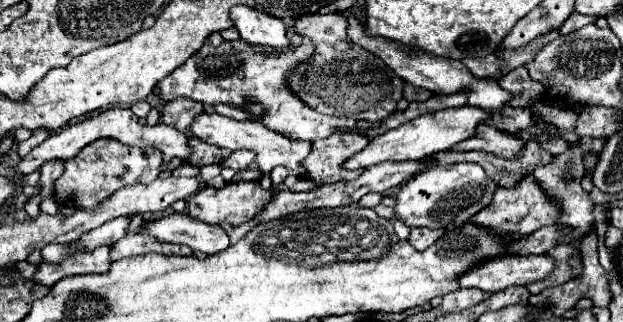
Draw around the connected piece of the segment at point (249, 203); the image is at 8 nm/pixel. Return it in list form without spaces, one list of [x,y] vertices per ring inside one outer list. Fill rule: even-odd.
[[[230,182],[224,188],[216,190],[206,186],[198,194],[194,194],[188,202],[188,214],[206,222],[206,224],[230,224],[240,226],[242,216],[248,216],[248,210],[260,212],[272,199],[273,192],[261,187],[260,182]]]

